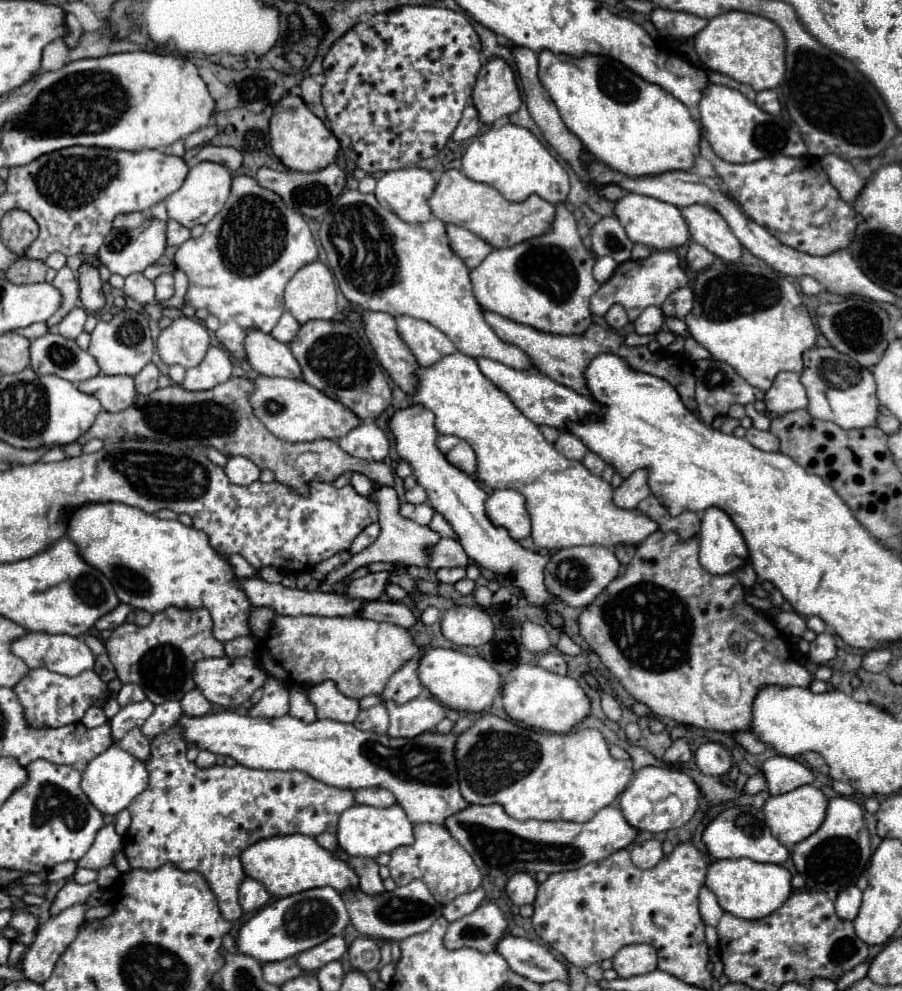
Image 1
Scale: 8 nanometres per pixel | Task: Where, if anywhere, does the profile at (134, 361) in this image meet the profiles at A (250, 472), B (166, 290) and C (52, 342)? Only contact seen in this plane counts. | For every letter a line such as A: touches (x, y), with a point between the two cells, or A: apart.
A: apart
B: apart
C: touches (94, 360)

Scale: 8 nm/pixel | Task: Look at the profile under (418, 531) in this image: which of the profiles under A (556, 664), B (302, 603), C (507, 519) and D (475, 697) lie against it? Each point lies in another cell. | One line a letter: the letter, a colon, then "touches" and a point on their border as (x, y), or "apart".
A: apart
B: touches (326, 593)
C: apart
D: apart

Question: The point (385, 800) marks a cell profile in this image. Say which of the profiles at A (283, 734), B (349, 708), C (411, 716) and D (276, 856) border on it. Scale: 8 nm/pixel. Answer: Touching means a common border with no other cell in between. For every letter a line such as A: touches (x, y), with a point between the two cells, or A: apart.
A: touches (383, 788)
B: apart
C: apart
D: apart

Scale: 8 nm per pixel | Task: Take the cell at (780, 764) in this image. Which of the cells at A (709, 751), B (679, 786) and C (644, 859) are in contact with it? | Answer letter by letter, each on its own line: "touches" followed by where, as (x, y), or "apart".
A: apart
B: apart
C: apart

